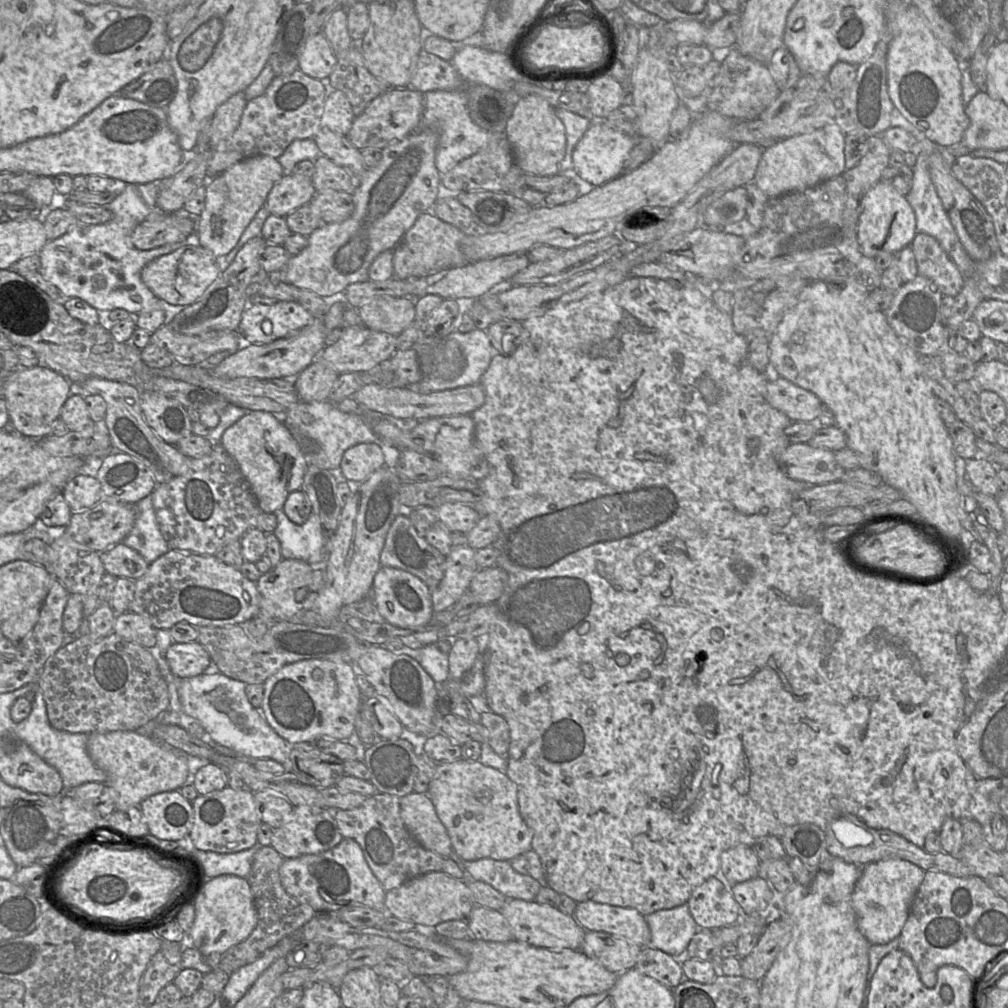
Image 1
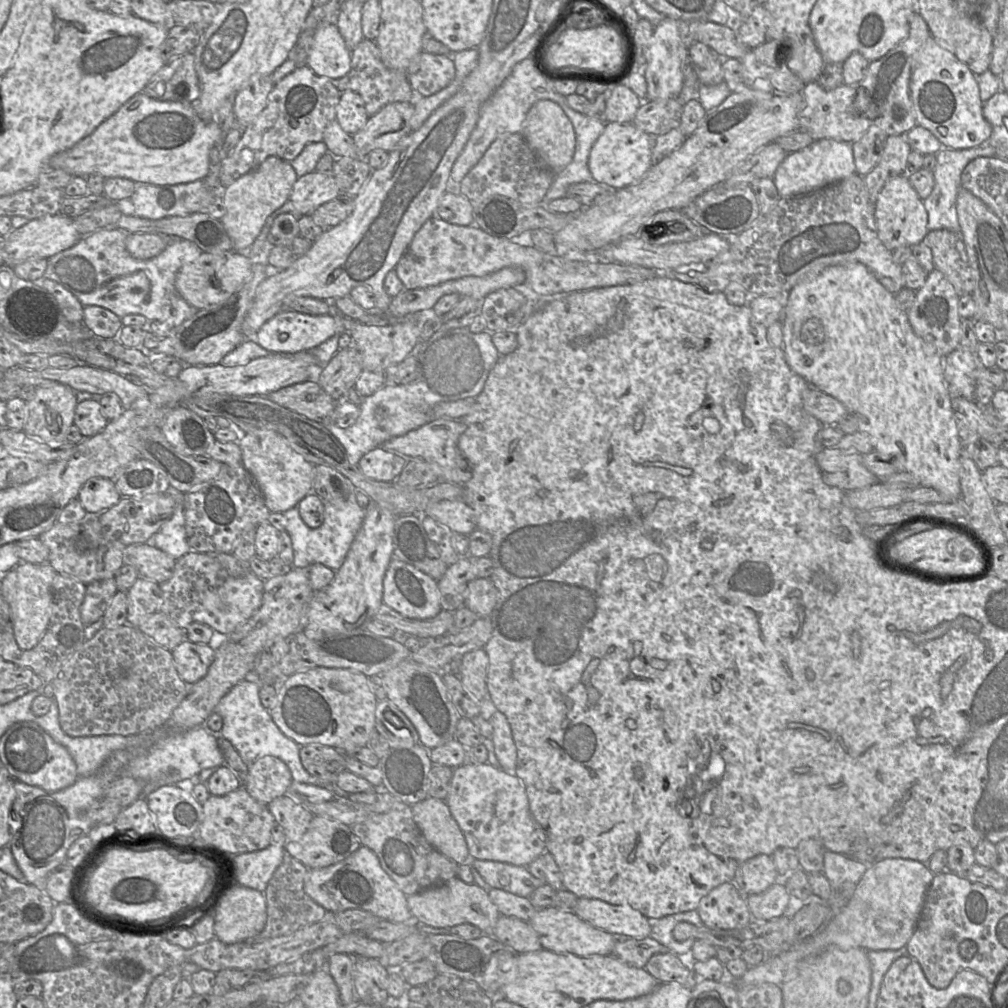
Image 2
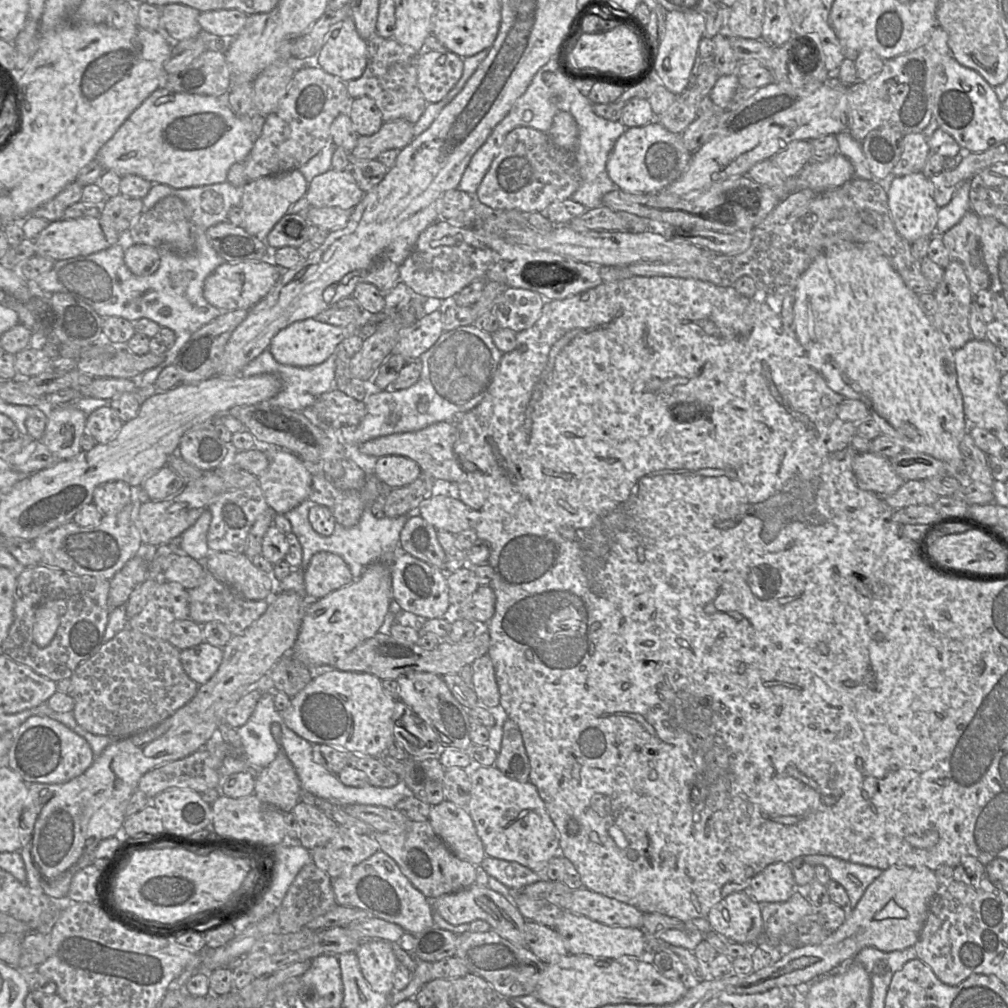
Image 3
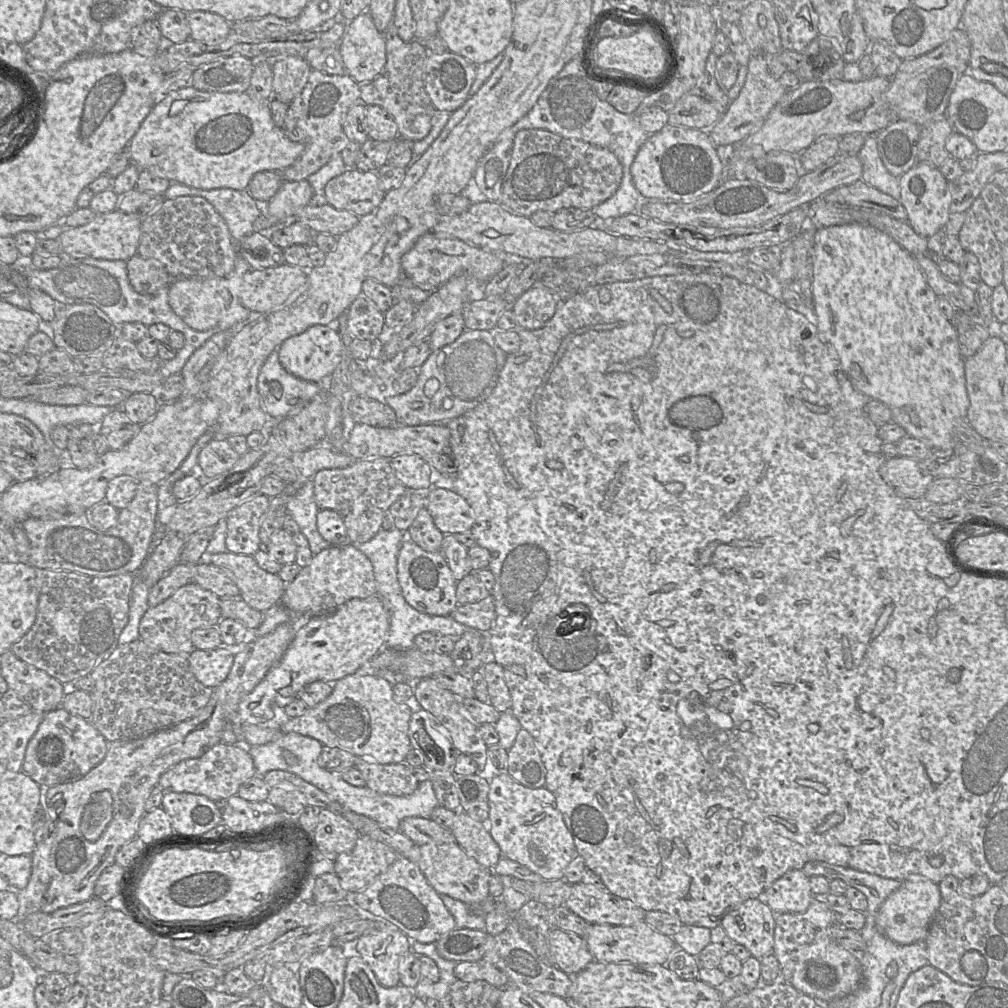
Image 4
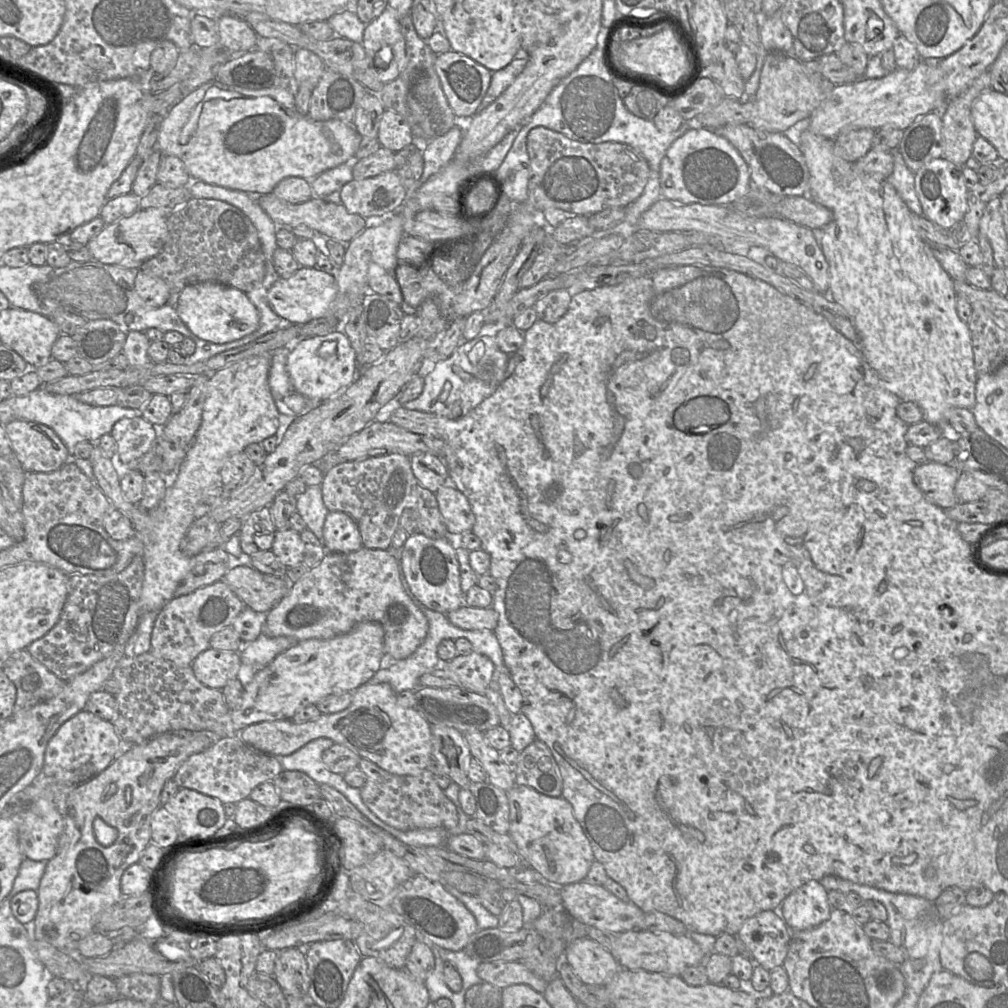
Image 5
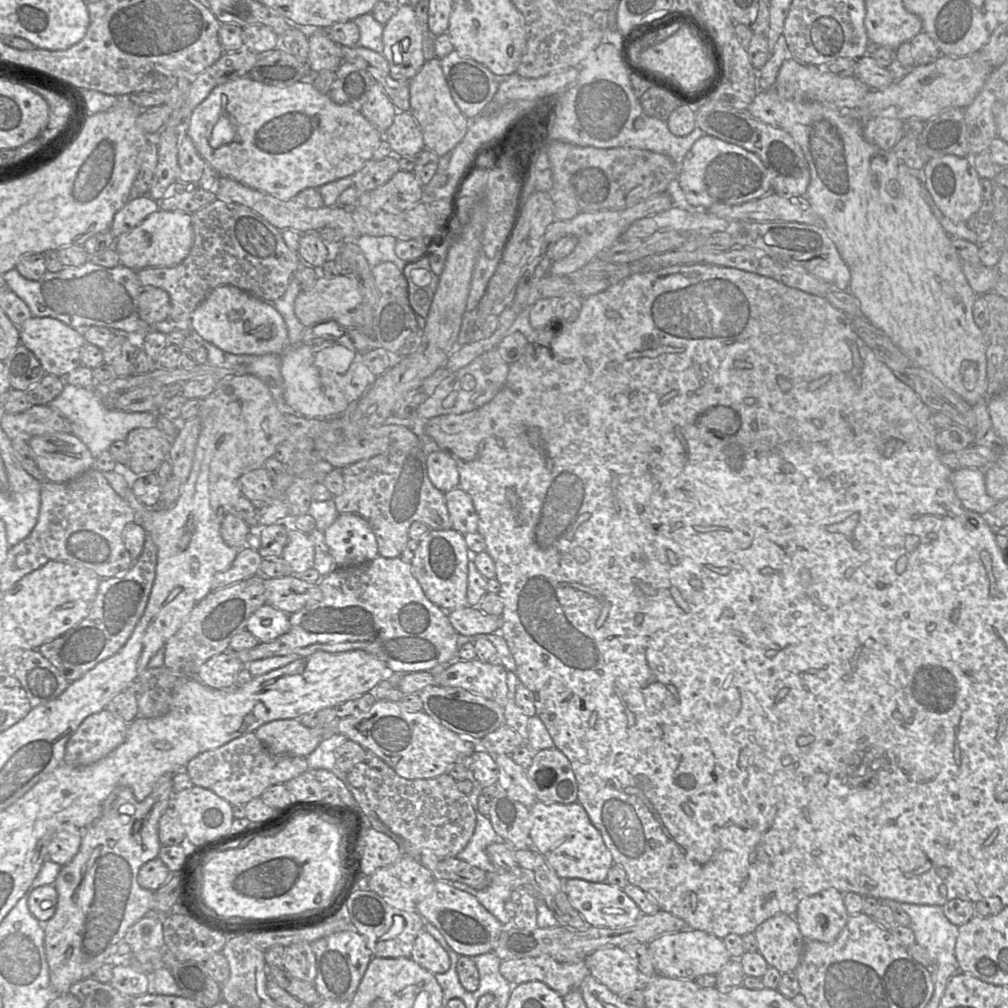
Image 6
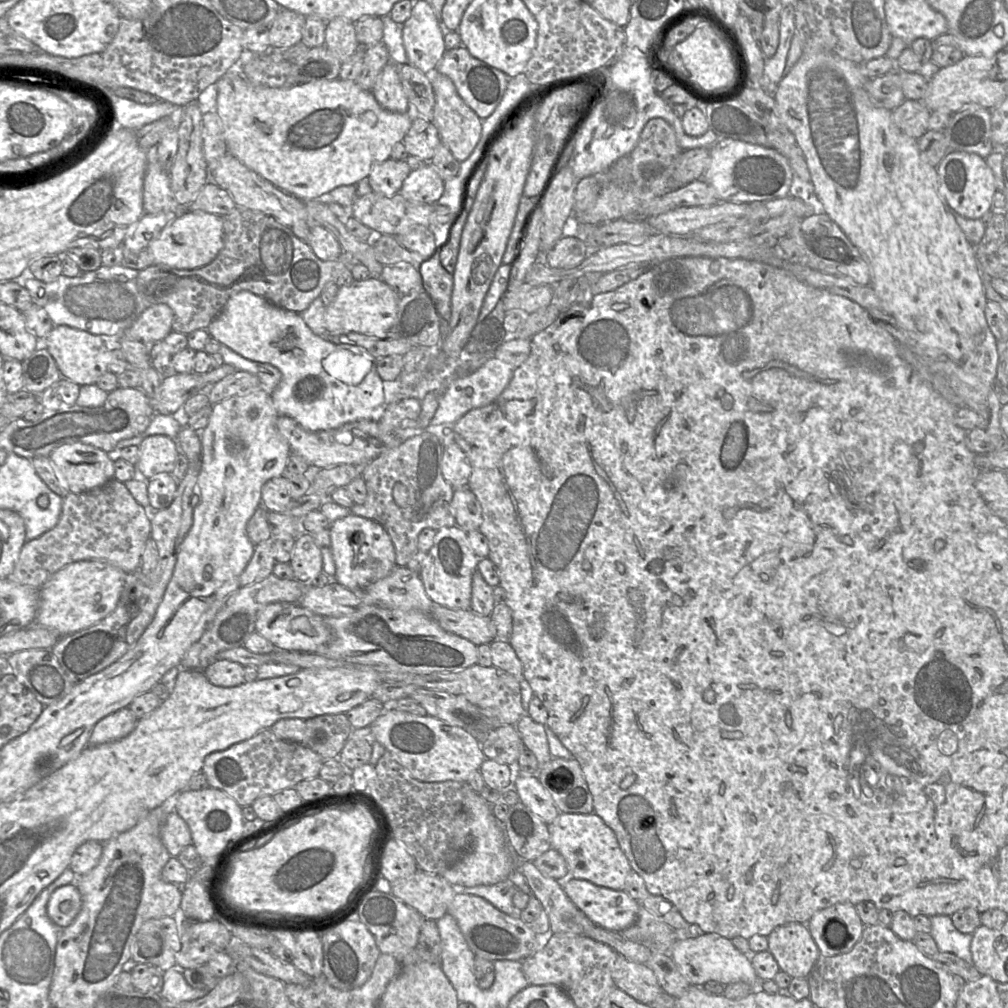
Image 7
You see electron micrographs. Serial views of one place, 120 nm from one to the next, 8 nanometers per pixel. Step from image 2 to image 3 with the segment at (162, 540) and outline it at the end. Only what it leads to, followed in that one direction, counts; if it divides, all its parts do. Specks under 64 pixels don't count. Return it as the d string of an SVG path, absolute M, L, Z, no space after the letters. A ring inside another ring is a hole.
M204 511L196 522L185 530L174 542L181 550L191 558L204 562L205 557L211 551L207 544L207 533L211 522L210 511Z

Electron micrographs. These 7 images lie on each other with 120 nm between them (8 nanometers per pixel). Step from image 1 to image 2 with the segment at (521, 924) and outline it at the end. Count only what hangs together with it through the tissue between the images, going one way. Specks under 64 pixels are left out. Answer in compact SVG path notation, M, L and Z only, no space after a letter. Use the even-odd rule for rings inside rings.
M554 906L540 908L528 922L538 934L541 946L545 950L577 956L613 954L617 937L590 925L573 912L563 912Z

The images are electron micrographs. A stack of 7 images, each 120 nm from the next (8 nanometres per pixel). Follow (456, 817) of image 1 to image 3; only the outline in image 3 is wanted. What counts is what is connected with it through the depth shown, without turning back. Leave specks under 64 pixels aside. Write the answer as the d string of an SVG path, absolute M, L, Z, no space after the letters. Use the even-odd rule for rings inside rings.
M495 765L470 771L470 814L481 839L486 856L515 861L536 873L543 873L548 862L559 853L560 833L553 823L536 786L530 781L521 783L505 776Z

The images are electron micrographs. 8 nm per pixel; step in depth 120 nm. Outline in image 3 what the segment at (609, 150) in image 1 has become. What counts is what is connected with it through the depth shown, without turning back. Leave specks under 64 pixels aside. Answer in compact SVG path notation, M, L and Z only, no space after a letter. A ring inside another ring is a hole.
M657 121L645 126L627 127L616 140L607 161L607 173L619 189L630 193L658 193L679 179L687 170L692 159L692 153L684 145L681 135L667 130Z

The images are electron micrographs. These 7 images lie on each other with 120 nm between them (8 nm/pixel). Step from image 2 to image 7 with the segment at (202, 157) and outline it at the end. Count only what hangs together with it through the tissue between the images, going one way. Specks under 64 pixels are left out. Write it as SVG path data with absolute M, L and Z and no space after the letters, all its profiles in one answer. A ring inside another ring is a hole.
M231 67L216 83L217 85L217 107L223 135L229 154L241 161L246 167L259 174L264 179L271 182L279 189L293 195L294 197L306 202L317 200L319 197L331 192L333 189L344 185L355 185L364 178L367 178L376 165L390 159L393 146L402 142L409 131L412 121L415 118L410 113L396 113L385 110L375 99L372 91L363 90L351 80L331 80L318 81L307 84L298 84L286 88L270 88L258 86L250 83L241 73L240 67Z

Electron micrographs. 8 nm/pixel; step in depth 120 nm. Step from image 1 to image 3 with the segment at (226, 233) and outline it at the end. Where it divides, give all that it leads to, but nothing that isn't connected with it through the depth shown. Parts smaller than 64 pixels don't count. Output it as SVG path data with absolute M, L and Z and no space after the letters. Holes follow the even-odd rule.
M298 169L247 182L241 189L240 207L245 213L243 228L259 240L265 241L273 227L287 214L289 208L305 197L307 189L308 182Z

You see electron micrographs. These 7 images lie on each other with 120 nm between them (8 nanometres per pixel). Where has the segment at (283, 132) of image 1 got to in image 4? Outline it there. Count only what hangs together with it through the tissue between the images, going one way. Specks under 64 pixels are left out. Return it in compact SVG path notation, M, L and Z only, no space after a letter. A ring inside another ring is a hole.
M312 69L308 81L289 104L283 131L292 141L304 146L302 155L289 167L278 172L284 181L301 181L317 172L350 142L343 130L349 109L360 101L360 84L349 75L331 75Z

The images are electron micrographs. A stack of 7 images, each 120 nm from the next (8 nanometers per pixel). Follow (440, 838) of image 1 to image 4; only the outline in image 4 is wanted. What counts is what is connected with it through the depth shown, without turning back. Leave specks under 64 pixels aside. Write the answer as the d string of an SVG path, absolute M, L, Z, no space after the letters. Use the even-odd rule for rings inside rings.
M463 811L455 813L457 816L450 829L458 845L478 863L493 869L503 856L486 825L472 819Z

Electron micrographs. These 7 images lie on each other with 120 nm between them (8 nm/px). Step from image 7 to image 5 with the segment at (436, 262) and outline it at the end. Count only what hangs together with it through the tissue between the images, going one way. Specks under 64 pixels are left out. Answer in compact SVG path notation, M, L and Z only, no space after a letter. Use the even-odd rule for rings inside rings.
M400 262L395 269L395 277L400 286L404 301L414 308L418 308L427 298L432 297L437 302L442 314L447 314L457 288L451 288L437 277L431 265L422 269L416 269L410 264Z

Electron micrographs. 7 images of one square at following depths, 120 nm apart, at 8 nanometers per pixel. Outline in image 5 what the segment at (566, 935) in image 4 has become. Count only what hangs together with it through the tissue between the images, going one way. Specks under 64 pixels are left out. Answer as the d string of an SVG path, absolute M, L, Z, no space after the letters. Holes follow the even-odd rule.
M588 937L570 942L565 956L573 972L586 985L605 986L622 968L608 949Z

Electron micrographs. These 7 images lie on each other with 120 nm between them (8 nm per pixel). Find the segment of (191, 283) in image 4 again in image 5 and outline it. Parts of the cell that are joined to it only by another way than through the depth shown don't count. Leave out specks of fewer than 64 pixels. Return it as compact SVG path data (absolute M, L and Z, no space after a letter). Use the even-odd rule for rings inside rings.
M198 282L183 288L176 311L184 324L200 339L216 344L239 340L256 332L260 315L246 293L231 286L218 284L220 283Z

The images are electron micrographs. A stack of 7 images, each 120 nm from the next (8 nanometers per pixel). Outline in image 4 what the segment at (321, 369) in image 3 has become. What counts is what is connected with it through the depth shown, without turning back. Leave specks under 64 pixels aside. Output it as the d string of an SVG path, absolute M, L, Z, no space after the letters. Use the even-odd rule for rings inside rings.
M278 349L263 364L257 387L265 412L275 419L298 413L322 394L321 383L298 378L282 366Z

